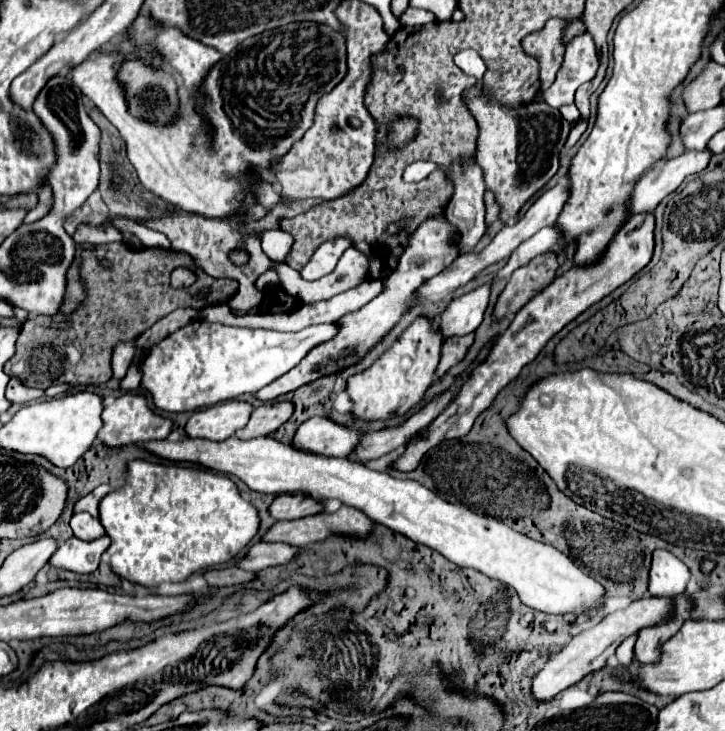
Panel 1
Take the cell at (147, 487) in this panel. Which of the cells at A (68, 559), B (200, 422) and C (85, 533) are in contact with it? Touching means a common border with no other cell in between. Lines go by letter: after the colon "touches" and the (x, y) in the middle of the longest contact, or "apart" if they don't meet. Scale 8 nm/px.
A: touches (109, 541)
B: apart
C: touches (102, 525)

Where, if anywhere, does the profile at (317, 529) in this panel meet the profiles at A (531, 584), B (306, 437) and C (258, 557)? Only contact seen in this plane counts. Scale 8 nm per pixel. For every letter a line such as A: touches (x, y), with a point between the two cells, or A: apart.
A: touches (361, 511)
B: apart
C: touches (281, 542)

